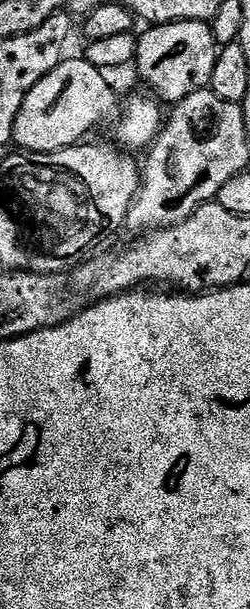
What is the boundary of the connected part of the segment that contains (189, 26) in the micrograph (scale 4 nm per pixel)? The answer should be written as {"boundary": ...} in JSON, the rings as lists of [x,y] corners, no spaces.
{"boundary":[[[198,19],[180,23],[161,23],[148,26],[146,30],[143,36],[141,34],[138,36],[133,67],[139,70],[140,77],[167,102],[167,105],[177,104],[193,93],[210,88],[213,65],[217,65],[220,49],[220,44],[215,42],[215,35],[211,32],[210,22]]]}

